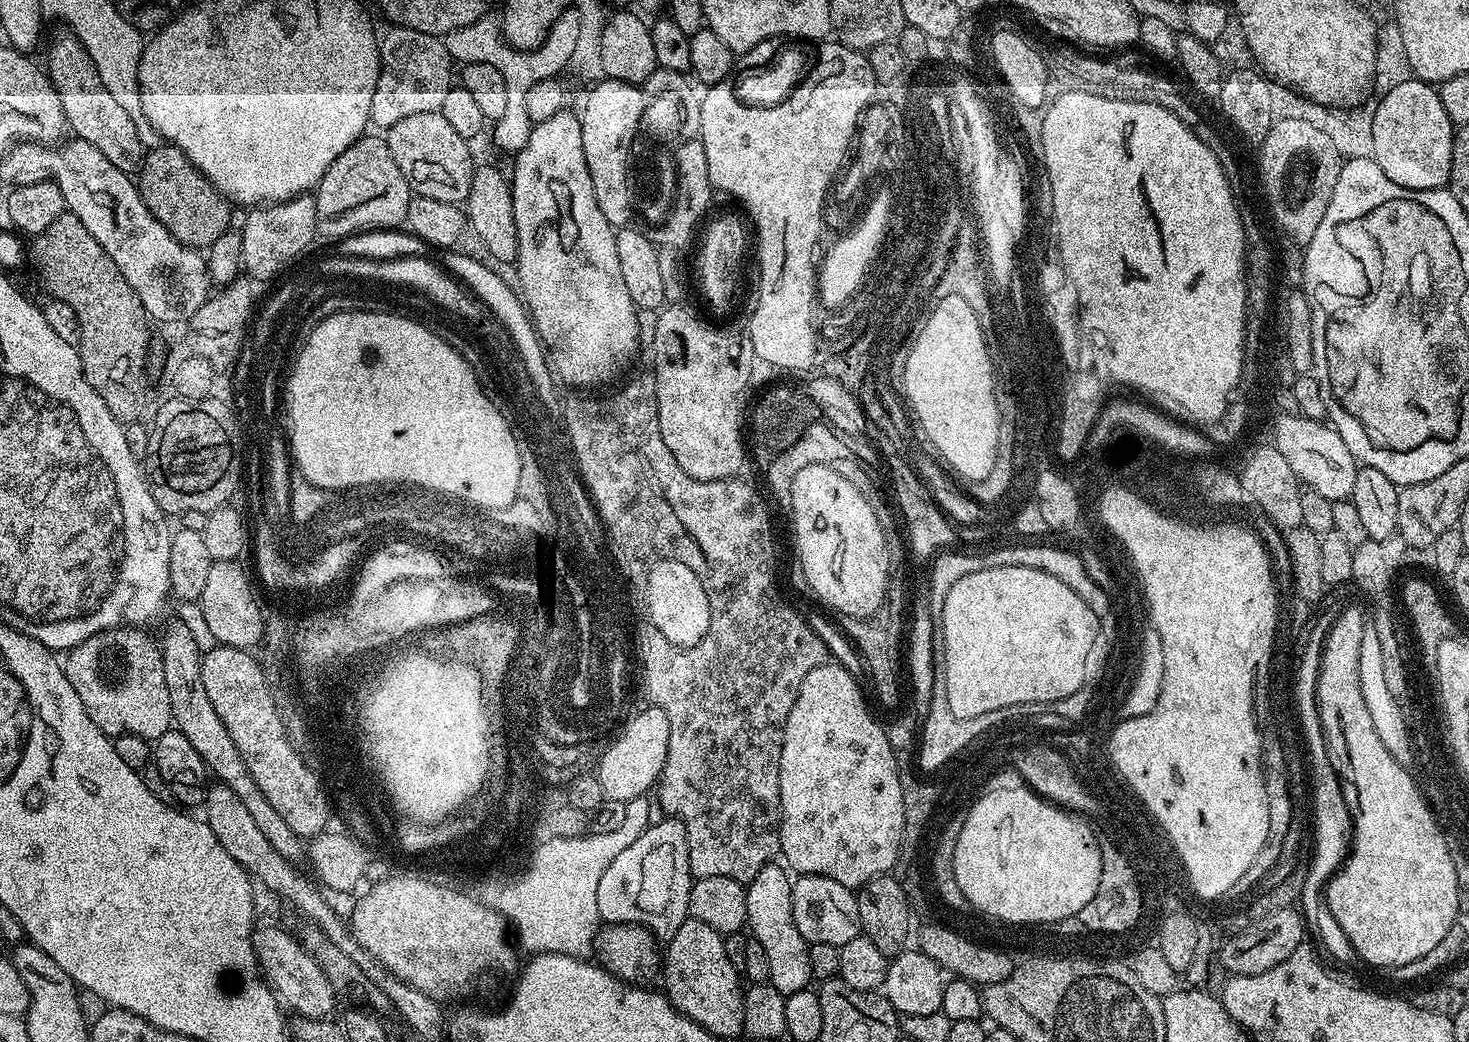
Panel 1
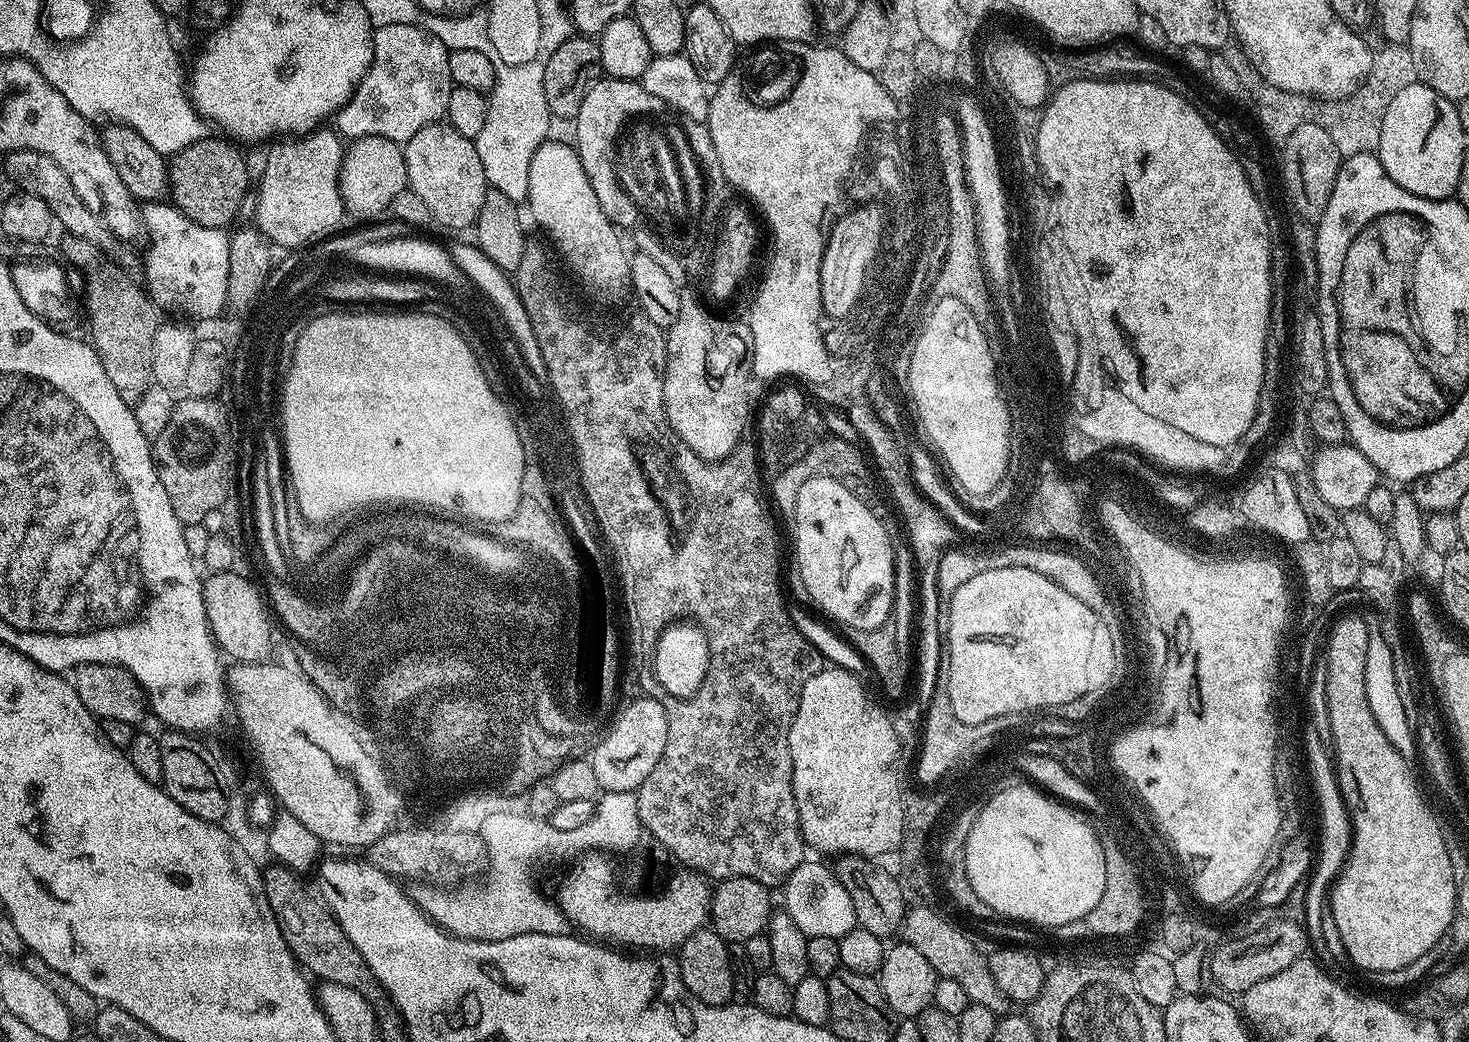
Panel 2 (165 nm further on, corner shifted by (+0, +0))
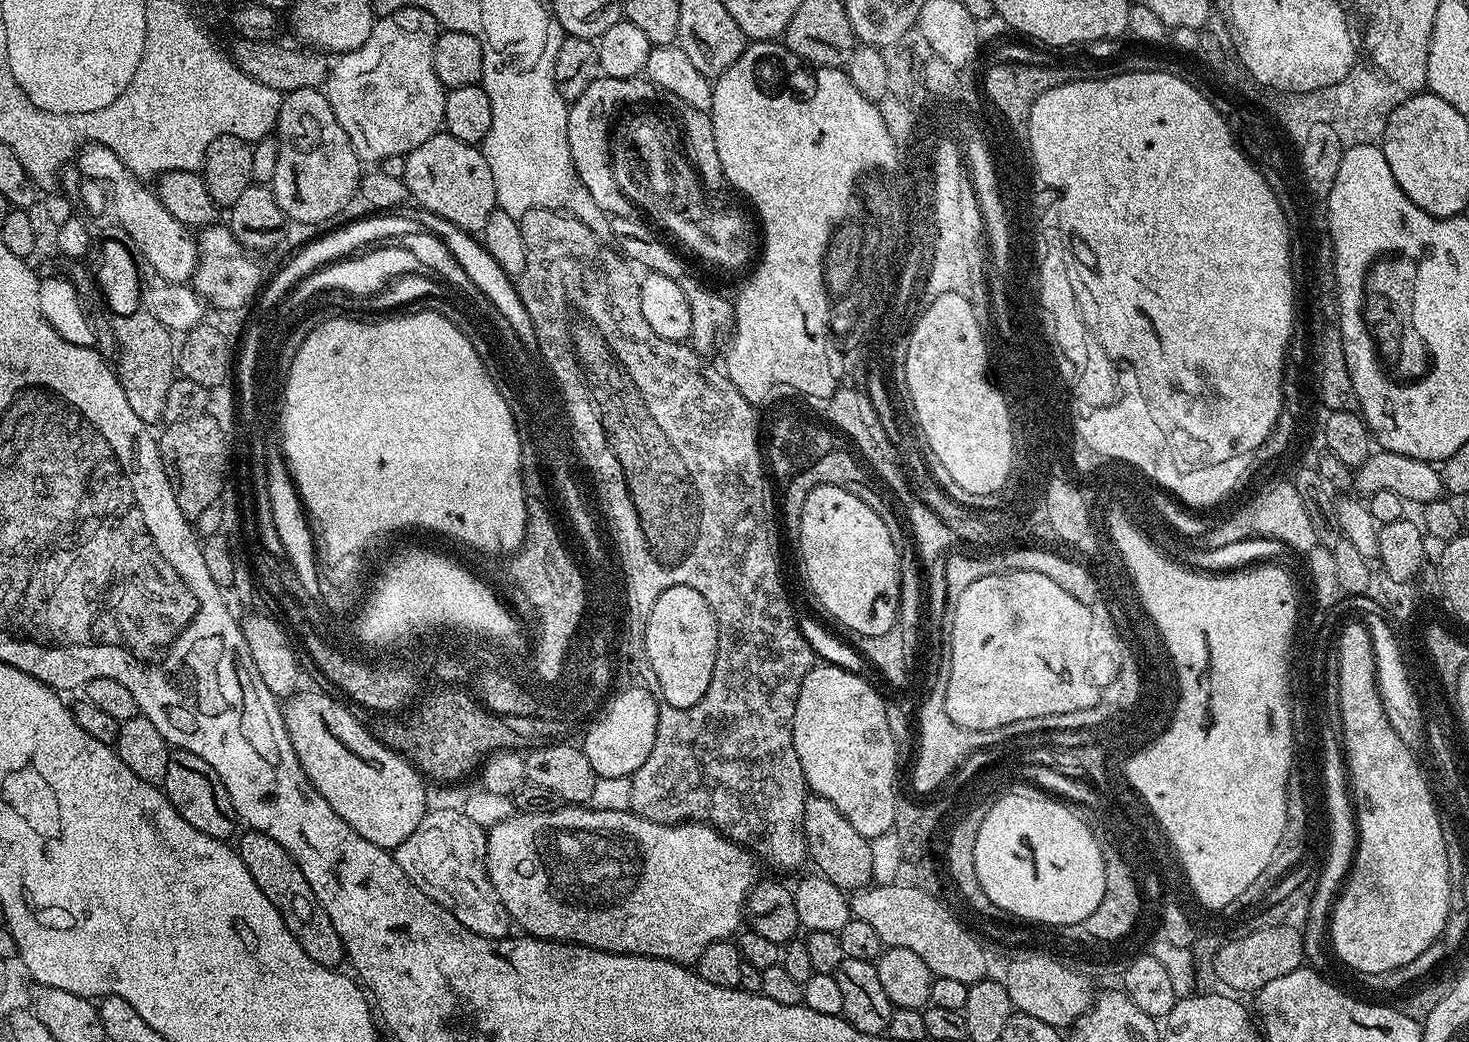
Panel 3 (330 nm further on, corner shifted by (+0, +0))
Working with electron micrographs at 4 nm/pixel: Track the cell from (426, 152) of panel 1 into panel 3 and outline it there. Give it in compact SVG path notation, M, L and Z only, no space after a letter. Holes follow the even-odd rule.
M446 130L426 138L422 146L405 156L402 179L409 197L413 201L416 199L423 211L432 211L464 232L483 233L487 219L497 208L494 178L490 166L486 166L483 151L475 144L454 138Z

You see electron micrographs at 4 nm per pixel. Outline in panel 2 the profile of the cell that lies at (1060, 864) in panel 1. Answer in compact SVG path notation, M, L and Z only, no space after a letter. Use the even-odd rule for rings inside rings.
M1009 783L1003 794L993 801L990 811L984 812L974 843L968 844L968 868L974 874L978 891L1002 915L1013 911L1015 916L1057 920L1080 916L1082 910L1094 910L1102 890L1106 890L1106 858L1095 827L1083 815L1031 783Z

